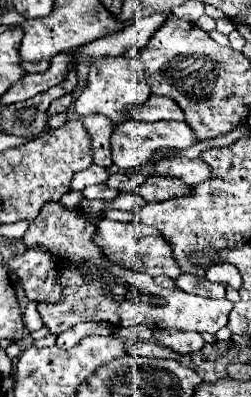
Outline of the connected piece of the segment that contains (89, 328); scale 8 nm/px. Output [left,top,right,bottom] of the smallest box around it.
[57,322,113,348]

